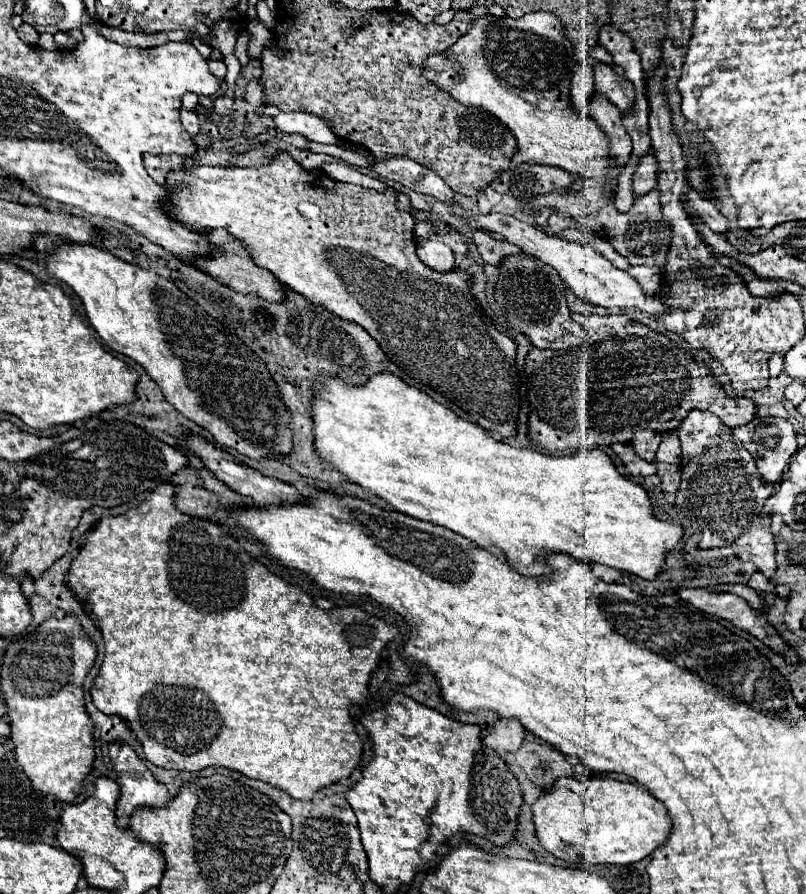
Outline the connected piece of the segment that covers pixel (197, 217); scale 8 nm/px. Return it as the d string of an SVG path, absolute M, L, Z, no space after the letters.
M280 153L270 165L264 167L192 167L190 171L180 169L180 171L172 171L168 173L168 183L172 185L172 191L168 191L168 211L172 211L172 215L176 215L176 219L180 219L180 223L204 233L204 231L212 231L212 229L226 229L232 235L236 235L244 245L248 245L250 255L254 255L254 263L258 267L268 269L270 273L274 273L286 287L290 287L292 291L298 291L300 295L304 295L312 305L322 307L330 313L334 313L340 319L346 319L350 323L360 325L362 329L368 331L368 335L372 339L376 339L376 343L382 347L382 351L390 357L392 363L396 363L402 371L406 371L408 377L416 379L418 383L438 391L440 395L444 395L446 399L450 399L452 403L456 403L456 399L460 397L458 405L462 407L464 413L468 413L470 421L480 425L486 431L496 431L502 437L514 437L516 435L516 421L518 421L518 411L520 411L520 399L516 395L516 387L514 387L514 379L516 379L516 343L510 335L498 331L492 321L488 323L488 317L484 315L480 303L476 301L476 297L470 293L470 279L472 275L466 271L450 271L450 273L436 273L430 271L416 255L416 241L412 239L412 227L414 227L414 217L410 213L402 213L396 209L396 191L388 189L386 193L378 193L374 189L366 189L366 187L358 187L358 185L350 185L350 183L340 183L330 179L324 173L316 173L316 171L306 171L304 167L300 167L290 155Z

